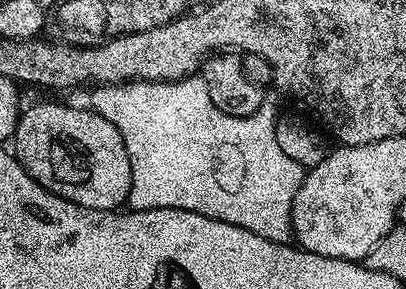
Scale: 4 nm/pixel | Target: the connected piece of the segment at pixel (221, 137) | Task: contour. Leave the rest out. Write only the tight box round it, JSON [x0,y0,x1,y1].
[92,74,304,243]

